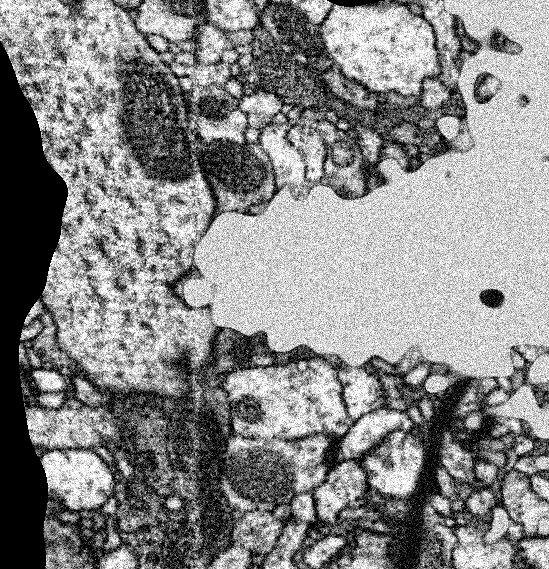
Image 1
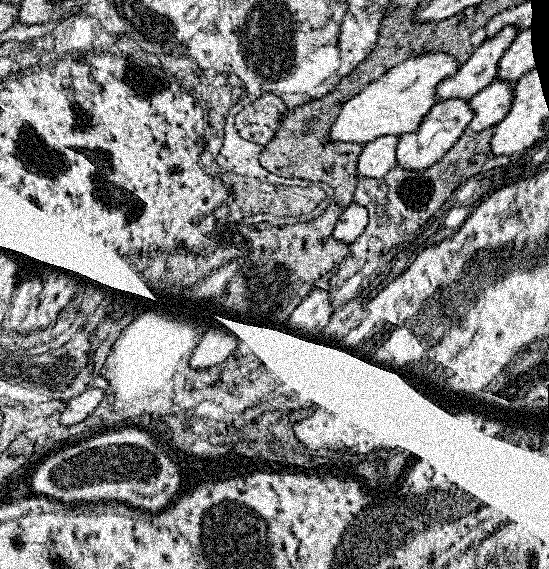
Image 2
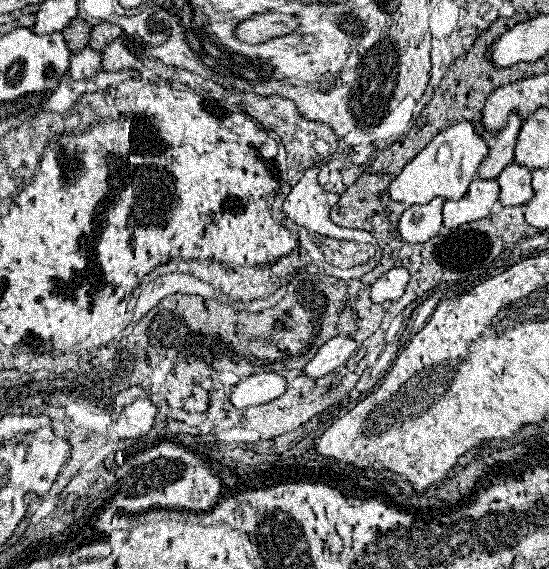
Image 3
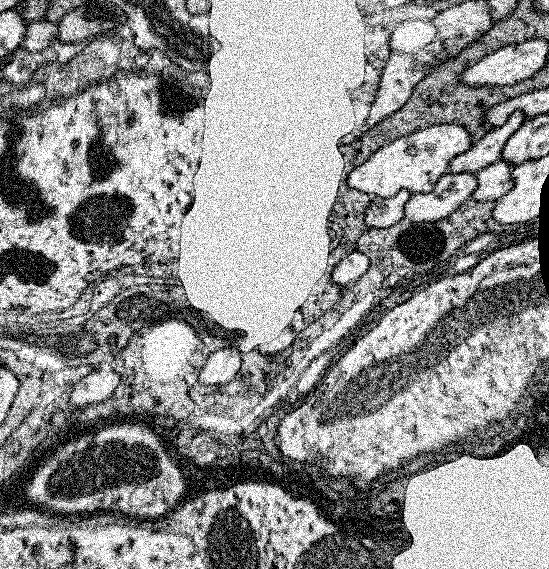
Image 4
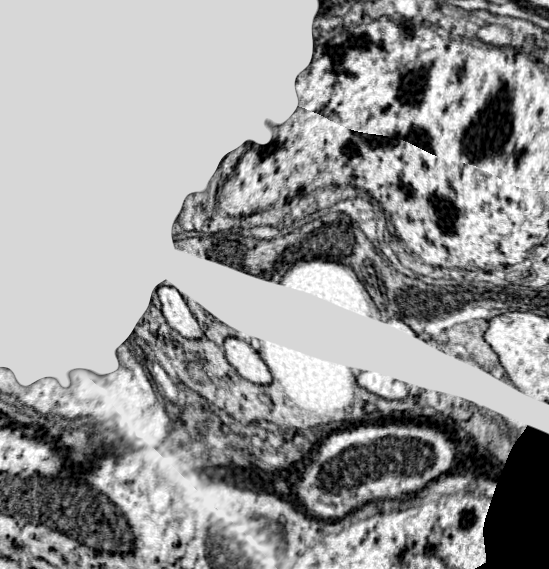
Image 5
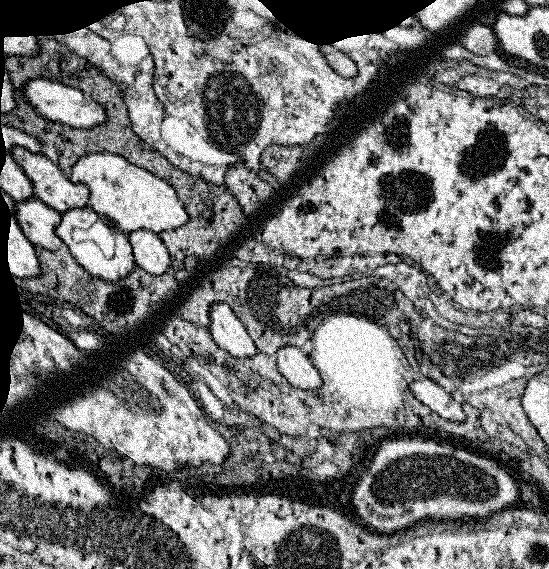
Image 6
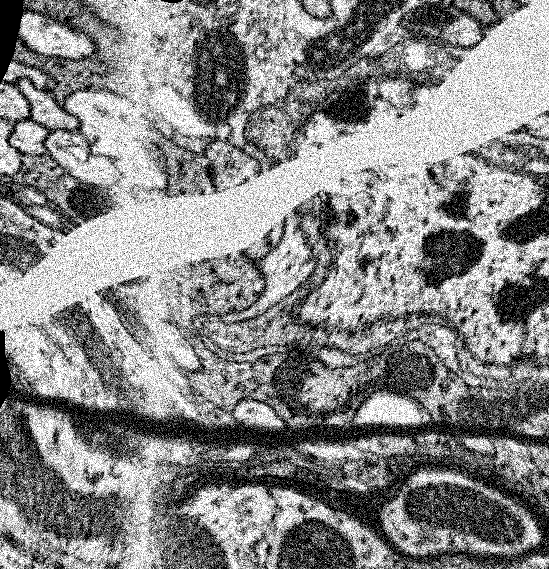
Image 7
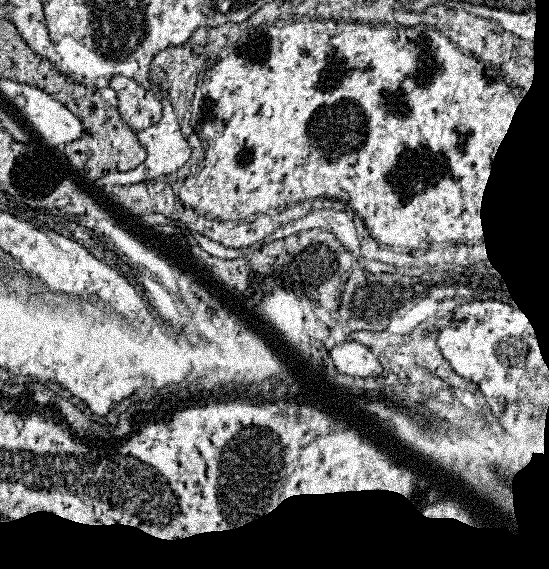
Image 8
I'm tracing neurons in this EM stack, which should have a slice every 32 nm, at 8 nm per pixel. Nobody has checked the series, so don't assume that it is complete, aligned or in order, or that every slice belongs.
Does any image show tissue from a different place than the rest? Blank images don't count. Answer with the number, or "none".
1

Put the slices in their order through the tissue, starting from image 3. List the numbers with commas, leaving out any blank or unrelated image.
3, 8, 4, 7, 2, 6, 5

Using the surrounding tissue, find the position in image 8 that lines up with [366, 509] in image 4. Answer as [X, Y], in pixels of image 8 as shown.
[95, 428]

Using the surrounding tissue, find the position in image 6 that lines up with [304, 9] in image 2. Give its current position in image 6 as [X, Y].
[189, 80]

